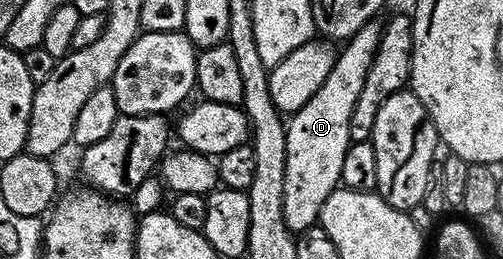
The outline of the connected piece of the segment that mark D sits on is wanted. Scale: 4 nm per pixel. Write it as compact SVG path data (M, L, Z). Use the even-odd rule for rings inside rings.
M373 20L366 23L352 38L343 43L342 49L334 60L334 68L330 68L330 76L298 108L298 112L291 115L286 122L286 184L282 184L282 212L293 232L307 232L311 226L317 225L322 212L322 204L326 204L328 197L340 186L342 176L342 159L346 157L346 148L350 142L350 112L354 112L354 104L358 104L358 96L362 92L362 84L366 84L366 72L370 72L370 64L378 52L378 44L382 40L383 25Z

